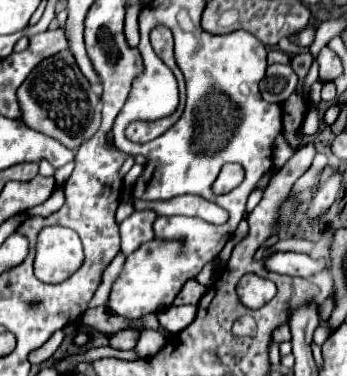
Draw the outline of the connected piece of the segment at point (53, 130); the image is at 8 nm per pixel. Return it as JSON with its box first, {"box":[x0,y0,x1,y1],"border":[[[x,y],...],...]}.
{"box":[18,51,98,149],"border":[[[70,51],[56,53],[48,59],[44,59],[28,77],[26,81],[18,87],[18,103],[22,109],[22,121],[32,127],[34,131],[40,131],[68,149],[76,149],[82,145],[82,135],[92,123],[98,97],[88,85],[86,77],[78,69],[74,57]]]}

